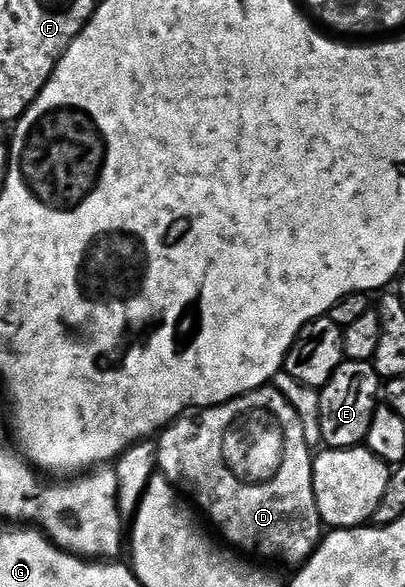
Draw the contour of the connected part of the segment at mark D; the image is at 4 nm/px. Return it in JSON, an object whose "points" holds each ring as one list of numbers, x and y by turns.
{"points":[[274,387,255,389,251,393,243,393,239,397,234,397,224,405,213,405,210,409,195,411,190,415,179,417,158,434,157,444,159,446,158,472,166,477,179,490,180,494,190,498,201,510,201,513,201,508,203,508,202,516,204,518,207,516,219,528,218,536,220,538,223,536,222,540,228,546,239,551,256,549,261,556,268,557,271,561,284,561,287,565,295,565,294,567,306,563,319,548,319,542,325,536,325,526,317,511,317,499,313,491,313,447,309,443,305,443,305,427,301,427,301,419,297,415,297,411,293,411,289,399,285,399,285,395,281,395]]}

